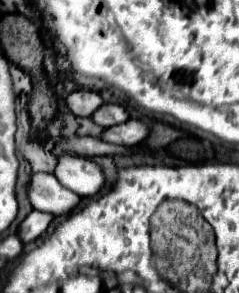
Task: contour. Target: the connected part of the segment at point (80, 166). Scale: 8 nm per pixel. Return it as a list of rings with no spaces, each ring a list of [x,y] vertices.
[[[60,155],[58,163],[54,167],[54,177],[70,191],[74,191],[80,197],[92,197],[96,195],[104,185],[102,169],[84,159],[74,155]]]

